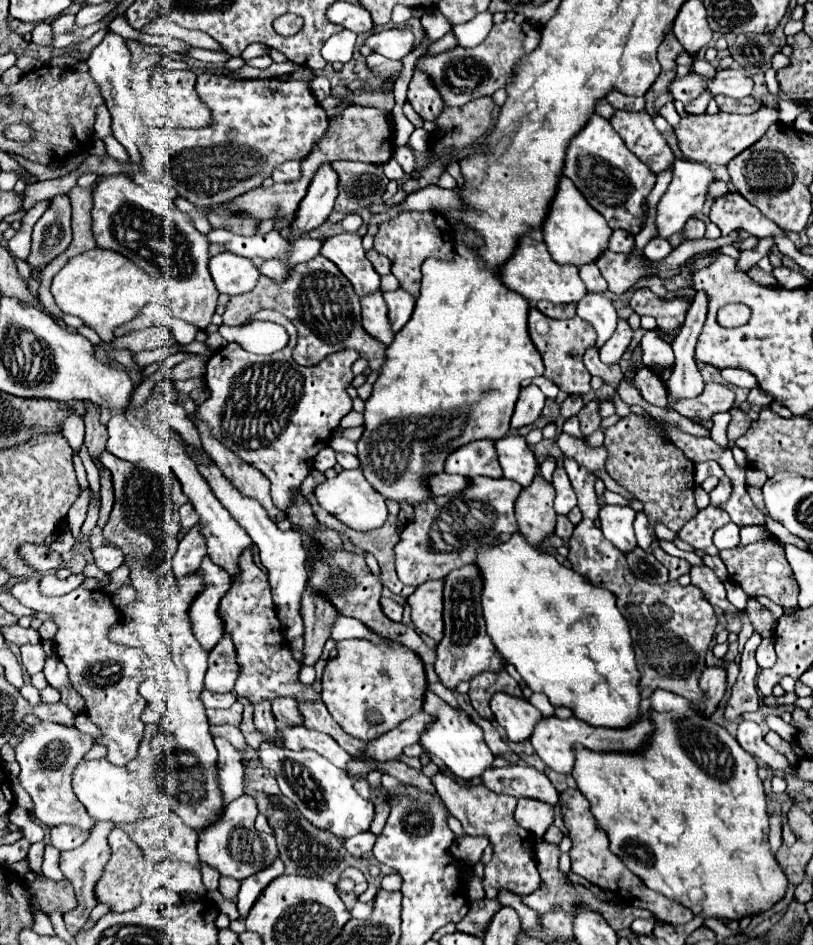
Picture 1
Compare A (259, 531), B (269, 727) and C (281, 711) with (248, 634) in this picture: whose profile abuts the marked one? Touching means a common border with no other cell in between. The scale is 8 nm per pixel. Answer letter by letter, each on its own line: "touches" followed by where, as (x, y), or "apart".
A: touches (275, 607)
B: touches (261, 702)
C: touches (284, 696)

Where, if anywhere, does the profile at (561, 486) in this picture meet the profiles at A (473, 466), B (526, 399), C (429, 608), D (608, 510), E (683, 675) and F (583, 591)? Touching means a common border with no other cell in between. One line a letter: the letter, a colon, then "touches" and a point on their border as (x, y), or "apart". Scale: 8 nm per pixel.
A: apart
B: apart
C: apart
D: apart
E: touches (571, 484)
F: apart

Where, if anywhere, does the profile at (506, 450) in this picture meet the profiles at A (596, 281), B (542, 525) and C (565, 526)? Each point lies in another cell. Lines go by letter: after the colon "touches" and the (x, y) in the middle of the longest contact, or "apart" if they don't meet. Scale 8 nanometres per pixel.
A: apart
B: touches (533, 478)
C: apart

